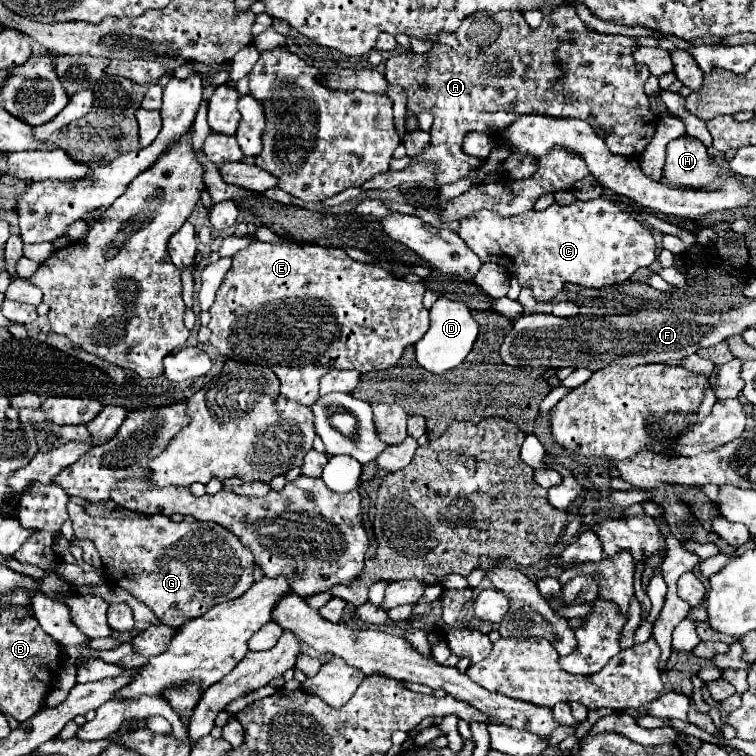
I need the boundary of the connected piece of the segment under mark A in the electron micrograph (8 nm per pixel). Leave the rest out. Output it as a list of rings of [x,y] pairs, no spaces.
[[[570,4],[556,6],[550,14],[542,18],[540,28],[530,28],[520,12],[476,12],[466,16],[460,28],[452,34],[440,32],[432,50],[420,56],[400,52],[386,60],[388,84],[402,86],[408,94],[408,108],[412,112],[430,110],[434,114],[434,124],[430,130],[432,144],[416,160],[436,162],[436,182],[450,184],[466,176],[470,168],[480,166],[478,158],[466,156],[462,152],[462,140],[468,132],[484,132],[498,138],[498,132],[512,124],[520,114],[544,114],[556,118],[580,118],[590,126],[602,126],[606,132],[606,144],[614,154],[638,156],[650,144],[658,116],[650,108],[650,98],[644,92],[644,82],[648,68],[632,60],[632,48],[636,42],[630,36],[598,34],[588,30],[576,16]]]

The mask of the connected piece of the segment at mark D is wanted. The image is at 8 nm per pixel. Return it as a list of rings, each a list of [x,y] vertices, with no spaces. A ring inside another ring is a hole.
[[[438,298],[430,308],[430,328],[428,332],[414,344],[416,360],[422,368],[432,374],[444,374],[450,368],[456,368],[472,350],[474,340],[478,336],[478,322],[472,318],[470,308],[464,302]]]

